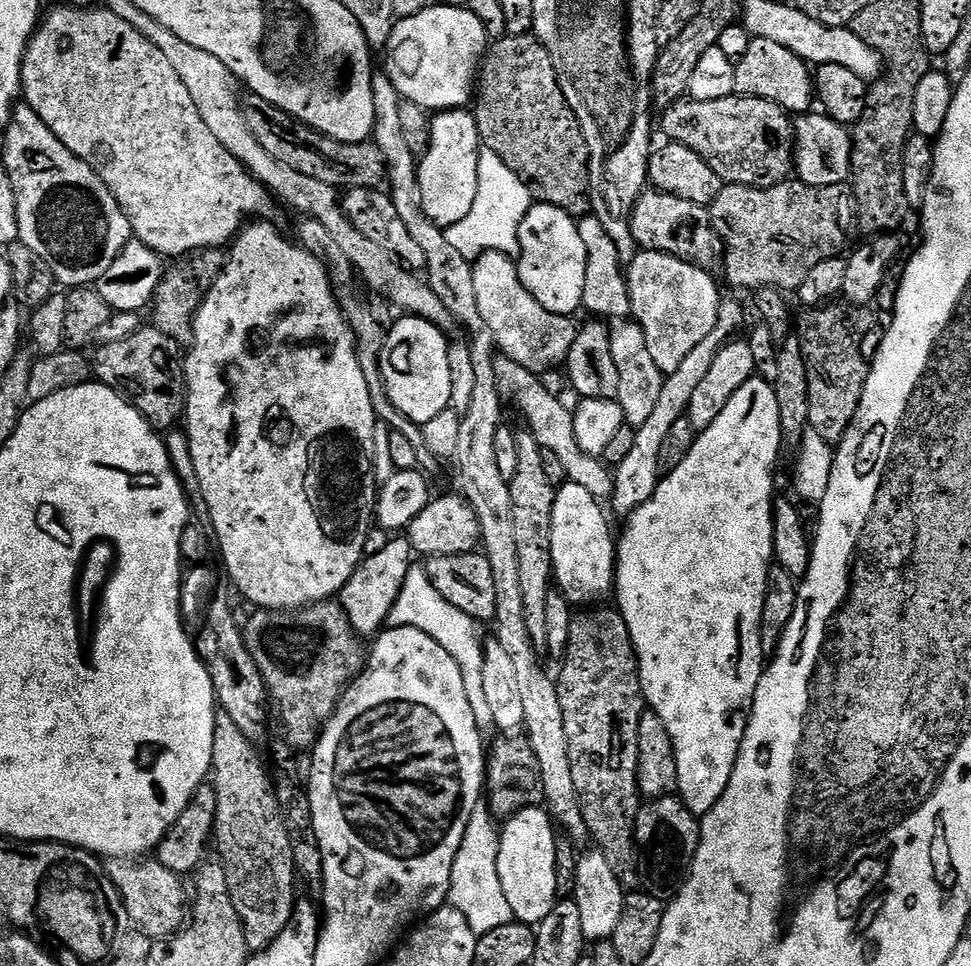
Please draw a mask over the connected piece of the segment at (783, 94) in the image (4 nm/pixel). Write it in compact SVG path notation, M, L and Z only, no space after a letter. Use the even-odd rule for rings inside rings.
M756 38L736 64L736 92L741 96L772 100L781 104L789 114L807 114L813 111L814 97L818 91L808 61L778 42Z

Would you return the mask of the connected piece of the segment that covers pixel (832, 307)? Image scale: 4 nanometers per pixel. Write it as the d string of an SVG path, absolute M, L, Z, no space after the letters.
M829 302L813 311L808 320L808 329L802 332L804 353L811 368L812 386L812 415L811 423L825 437L843 437L848 428L856 421L856 415L860 410L860 403L864 398L864 388L867 386L868 373L870 371L870 356L864 353L864 347L876 328L876 316L868 306L861 306L856 302Z

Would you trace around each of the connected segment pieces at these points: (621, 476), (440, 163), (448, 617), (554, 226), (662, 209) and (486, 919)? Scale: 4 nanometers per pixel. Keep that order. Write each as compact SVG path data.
M725 303L720 309L720 320L716 324L716 329L701 344L696 346L674 371L667 373L662 386L661 397L658 399L656 407L654 407L653 414L650 415L650 418L647 418L644 425L635 429L636 441L634 442L634 448L618 464L620 472L615 473L614 476L614 501L616 500L618 511L624 512L623 514L631 513L656 493L656 488L659 487L662 479L660 462L662 464L665 459L668 436L671 434L674 422L685 419L688 404L692 401L692 395L702 386L702 380L710 374L712 363L717 354L720 353L720 349L737 335L736 327L743 320L744 316L740 313L738 305Z
M467 107L463 108L449 108L447 110L440 110L435 113L436 118L432 120L432 137L428 146L427 152L424 153L422 159L419 161L419 175L427 178L429 176L432 179L432 196L430 192L430 202L432 198L432 208L430 204L430 217L436 224L439 224L442 229L448 230L452 224L460 222L466 218L470 210L474 209L475 199L478 198L479 194L479 170L480 170L480 155L482 151L482 141L480 138L480 127L476 121L475 115Z
M416 566L407 576L402 594L388 615L387 627L416 628L430 634L464 666L467 665L467 661L472 662L475 658L477 661L484 646L483 641L480 642L480 634L473 619L475 617L469 611L458 607L439 591L426 568L424 570Z
M547 202L533 203L525 220L521 223L518 267L524 284L536 295L538 302L542 302L542 306L546 306L554 314L563 316L572 316L576 311L581 311L588 274L588 250L586 242L582 240L577 217L564 208Z
M645 190L640 195L630 223L633 224L632 230L636 234L637 242L641 244L641 249L669 252L682 260L691 260L705 270L716 270L725 259L726 245L721 229L714 223L713 213L711 216L708 211L705 205L687 200L685 196L663 190Z
M473 818L464 835L462 846L452 867L452 885L448 891L451 907L457 908L470 922L476 933L498 930L498 926L513 923L512 907L502 890L500 877L500 832L488 820Z

